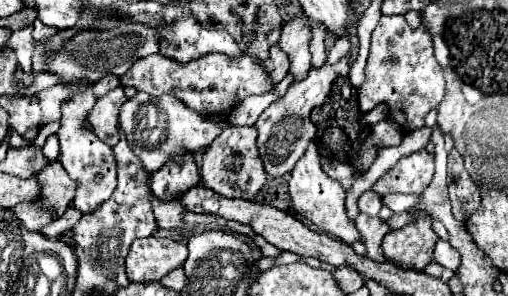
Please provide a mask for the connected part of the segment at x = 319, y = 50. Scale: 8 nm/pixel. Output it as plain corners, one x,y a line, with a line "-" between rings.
312,22
312,44
310,44
310,52
312,52
312,68
320,68
326,62
326,32
324,26
320,22

